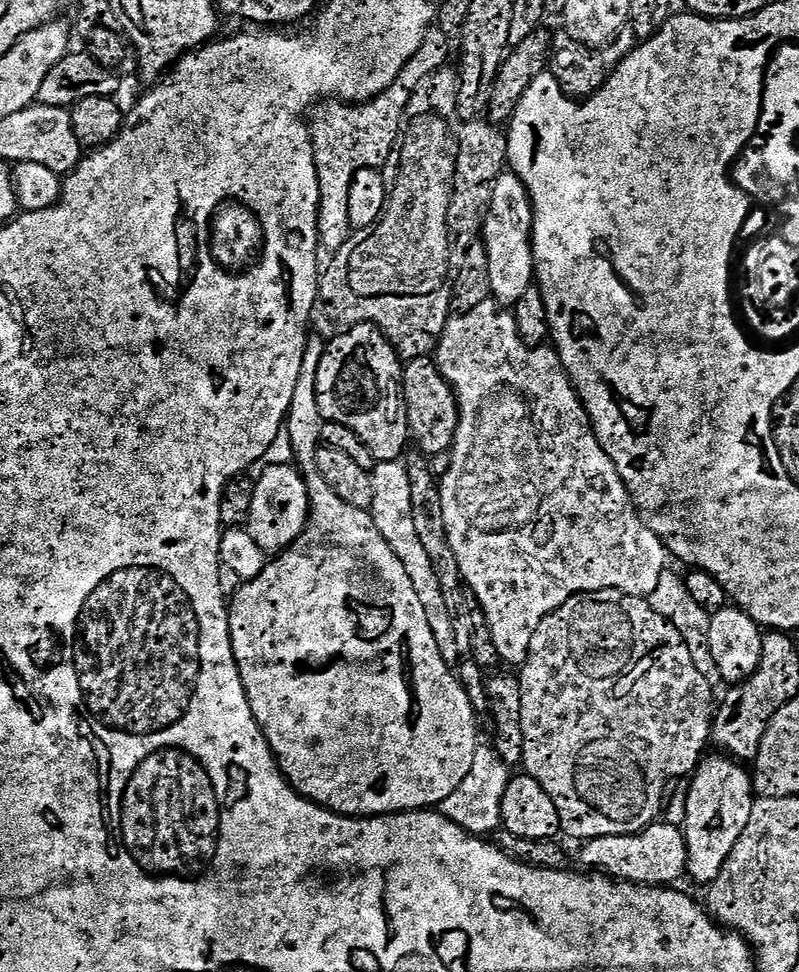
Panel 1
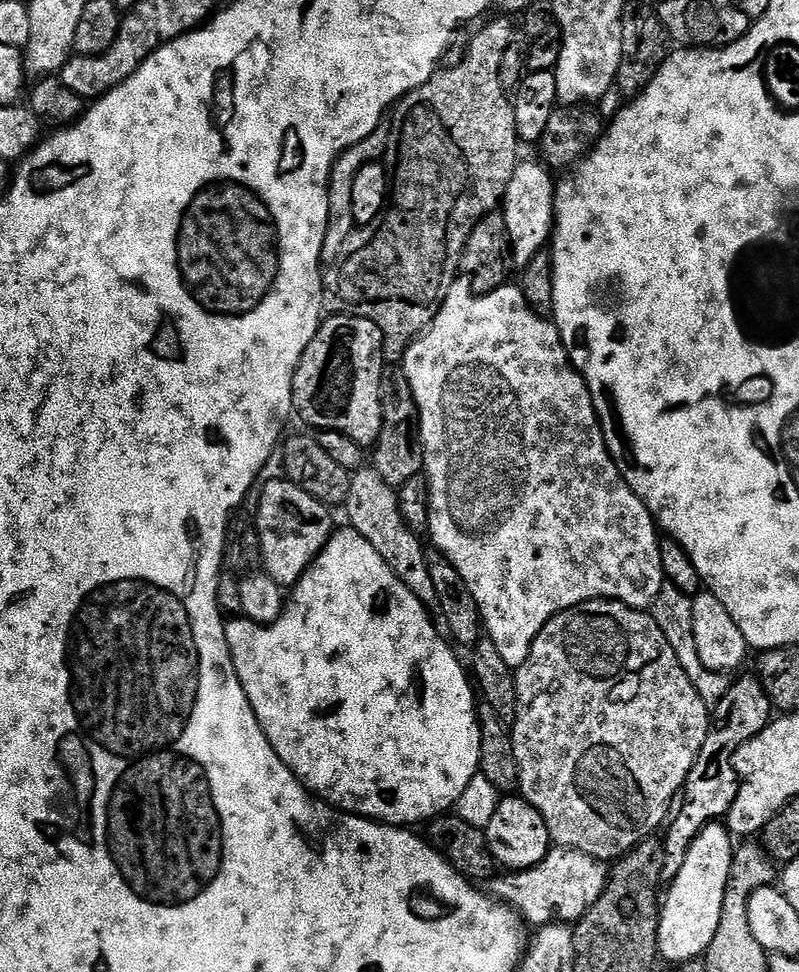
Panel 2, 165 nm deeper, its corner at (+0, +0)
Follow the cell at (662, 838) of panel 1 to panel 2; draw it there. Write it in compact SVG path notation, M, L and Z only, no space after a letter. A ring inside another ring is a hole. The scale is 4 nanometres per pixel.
M553 847L546 854L546 858L542 858L542 862L538 862L538 866L515 874L497 875L487 881L486 888L500 903L507 904L509 908L518 912L525 925L541 926L553 922L577 922L602 897L604 888L607 886L609 871L609 865L605 861L596 860L593 856L587 856L581 852L575 852L572 848Z

